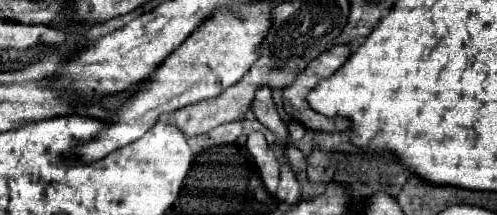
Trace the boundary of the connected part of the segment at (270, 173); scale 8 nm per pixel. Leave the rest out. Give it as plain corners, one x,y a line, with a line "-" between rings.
251,132
247,136
247,144
245,146
251,152
251,156
255,158
267,190
271,194
275,194
277,184
279,184
279,162
277,162
275,152
271,150
271,146
267,144
267,140
265,140
265,136
261,132

